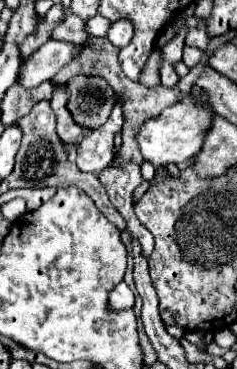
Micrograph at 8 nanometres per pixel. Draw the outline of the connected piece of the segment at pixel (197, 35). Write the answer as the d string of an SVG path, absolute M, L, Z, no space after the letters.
M199 23L195 29L189 29L189 31L187 31L187 35L185 35L185 45L197 47L197 49L201 49L201 51L207 49L209 37L205 35L205 27L201 27L201 23Z

